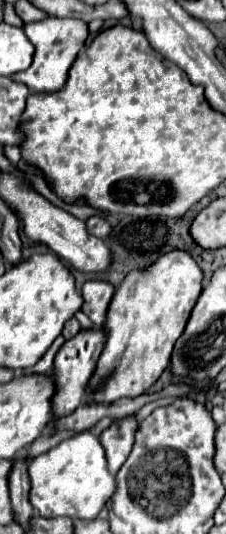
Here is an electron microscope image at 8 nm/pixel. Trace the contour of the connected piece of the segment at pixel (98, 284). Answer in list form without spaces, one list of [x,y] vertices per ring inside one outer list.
[[[89,280],[83,284],[83,312],[91,318],[91,322],[101,328],[107,318],[109,302],[115,294],[115,288],[103,280]]]

